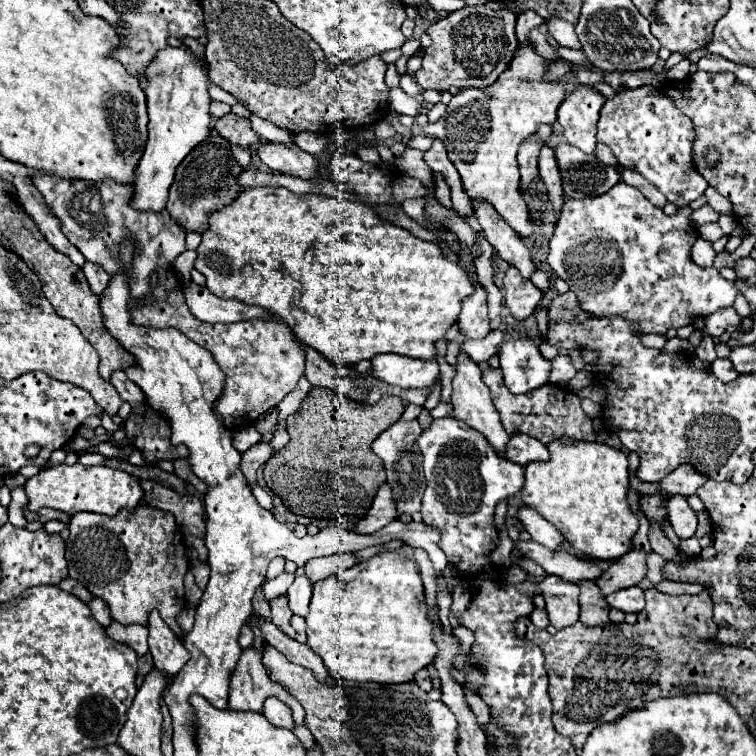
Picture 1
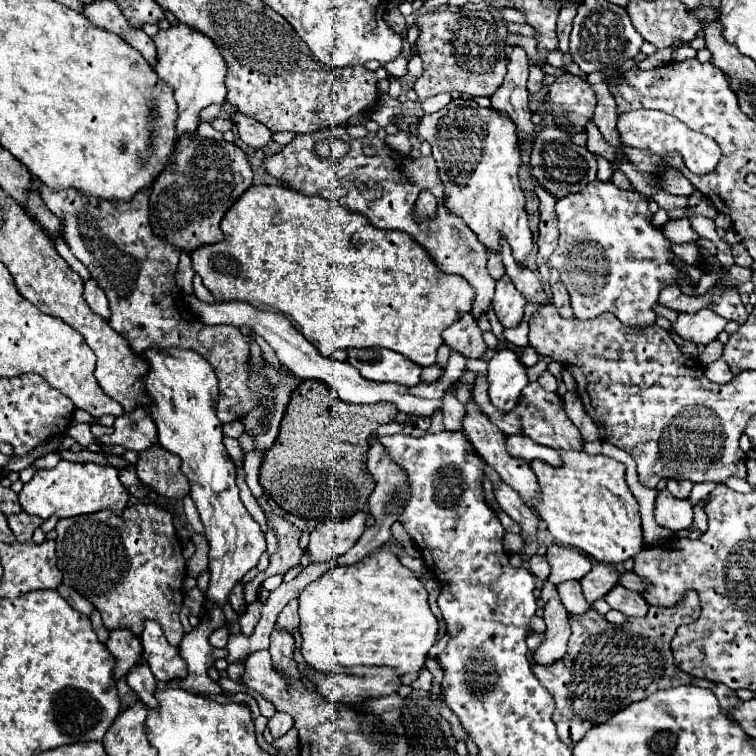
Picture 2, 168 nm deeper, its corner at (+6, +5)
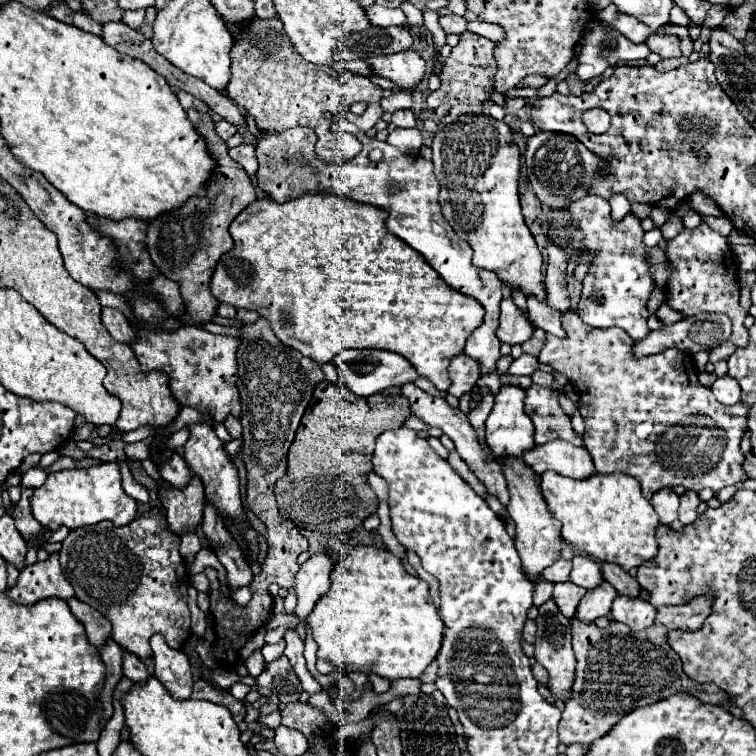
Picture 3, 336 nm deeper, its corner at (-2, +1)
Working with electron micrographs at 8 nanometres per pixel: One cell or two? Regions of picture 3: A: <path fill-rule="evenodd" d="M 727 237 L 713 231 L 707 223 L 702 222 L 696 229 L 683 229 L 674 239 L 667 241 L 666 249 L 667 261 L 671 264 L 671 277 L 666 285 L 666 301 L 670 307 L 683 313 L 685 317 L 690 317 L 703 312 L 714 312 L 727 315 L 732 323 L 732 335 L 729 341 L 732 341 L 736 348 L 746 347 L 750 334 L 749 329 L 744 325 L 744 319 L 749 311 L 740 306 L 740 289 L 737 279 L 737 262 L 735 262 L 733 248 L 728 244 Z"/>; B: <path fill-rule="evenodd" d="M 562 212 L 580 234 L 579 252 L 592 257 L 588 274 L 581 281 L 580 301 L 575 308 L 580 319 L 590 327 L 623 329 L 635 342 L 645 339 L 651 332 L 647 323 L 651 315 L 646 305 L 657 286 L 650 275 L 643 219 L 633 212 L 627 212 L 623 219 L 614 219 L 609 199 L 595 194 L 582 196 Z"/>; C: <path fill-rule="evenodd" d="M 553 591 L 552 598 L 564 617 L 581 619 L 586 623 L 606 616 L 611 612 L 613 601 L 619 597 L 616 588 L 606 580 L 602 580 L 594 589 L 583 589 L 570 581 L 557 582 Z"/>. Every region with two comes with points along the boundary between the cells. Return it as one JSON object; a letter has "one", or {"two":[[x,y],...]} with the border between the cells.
{"A":"one","B":"one","C":{"two":[[587,589],[577,605],[575,617]]}}

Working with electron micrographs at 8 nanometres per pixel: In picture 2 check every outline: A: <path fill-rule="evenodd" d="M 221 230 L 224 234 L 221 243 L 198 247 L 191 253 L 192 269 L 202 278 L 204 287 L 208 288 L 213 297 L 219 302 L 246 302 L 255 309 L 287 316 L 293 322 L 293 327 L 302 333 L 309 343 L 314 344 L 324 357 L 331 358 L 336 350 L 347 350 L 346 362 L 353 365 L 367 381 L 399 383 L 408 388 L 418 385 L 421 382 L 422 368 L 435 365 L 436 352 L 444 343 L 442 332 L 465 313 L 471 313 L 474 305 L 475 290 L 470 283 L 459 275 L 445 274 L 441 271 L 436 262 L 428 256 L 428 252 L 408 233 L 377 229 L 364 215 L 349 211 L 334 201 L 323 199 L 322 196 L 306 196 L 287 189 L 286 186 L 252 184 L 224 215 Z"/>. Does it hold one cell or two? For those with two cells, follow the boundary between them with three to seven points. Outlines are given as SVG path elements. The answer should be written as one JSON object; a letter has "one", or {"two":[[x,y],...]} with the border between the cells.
{"A":{"two":[[347,350],[350,347],[379,346],[389,348],[403,354],[421,368]]}}

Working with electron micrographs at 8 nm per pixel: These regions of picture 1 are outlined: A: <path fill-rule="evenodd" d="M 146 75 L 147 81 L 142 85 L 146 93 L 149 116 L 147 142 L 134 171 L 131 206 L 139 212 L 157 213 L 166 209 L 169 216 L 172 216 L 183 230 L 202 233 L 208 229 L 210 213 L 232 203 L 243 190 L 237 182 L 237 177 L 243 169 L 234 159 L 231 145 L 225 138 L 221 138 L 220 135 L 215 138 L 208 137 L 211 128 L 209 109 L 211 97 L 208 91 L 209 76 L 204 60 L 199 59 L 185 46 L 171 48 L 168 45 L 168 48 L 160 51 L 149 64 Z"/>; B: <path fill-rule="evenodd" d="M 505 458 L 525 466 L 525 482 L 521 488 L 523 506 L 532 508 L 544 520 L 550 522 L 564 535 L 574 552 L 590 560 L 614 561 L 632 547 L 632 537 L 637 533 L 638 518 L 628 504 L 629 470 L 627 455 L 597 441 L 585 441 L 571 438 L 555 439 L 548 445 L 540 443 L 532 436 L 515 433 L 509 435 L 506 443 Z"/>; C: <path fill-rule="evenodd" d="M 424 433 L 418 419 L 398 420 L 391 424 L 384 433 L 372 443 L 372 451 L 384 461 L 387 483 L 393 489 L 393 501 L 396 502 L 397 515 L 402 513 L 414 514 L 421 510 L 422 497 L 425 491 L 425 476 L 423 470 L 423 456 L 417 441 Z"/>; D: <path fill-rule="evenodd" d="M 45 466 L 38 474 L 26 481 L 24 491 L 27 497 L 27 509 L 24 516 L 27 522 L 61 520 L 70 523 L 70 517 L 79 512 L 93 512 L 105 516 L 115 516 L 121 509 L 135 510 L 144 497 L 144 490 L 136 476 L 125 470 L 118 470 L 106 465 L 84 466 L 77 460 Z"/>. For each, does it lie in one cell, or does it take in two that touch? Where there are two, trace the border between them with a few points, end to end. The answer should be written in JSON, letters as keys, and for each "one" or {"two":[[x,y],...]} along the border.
{"A":{"two":[[207,137],[200,141],[181,160],[175,169],[173,180],[168,188],[165,208]]},"B":{"two":[[547,445],[548,458],[545,460],[532,460],[525,467]]},"C":"one","D":{"two":[[27,509],[35,511],[47,506],[54,510],[64,511],[70,516]]}}

